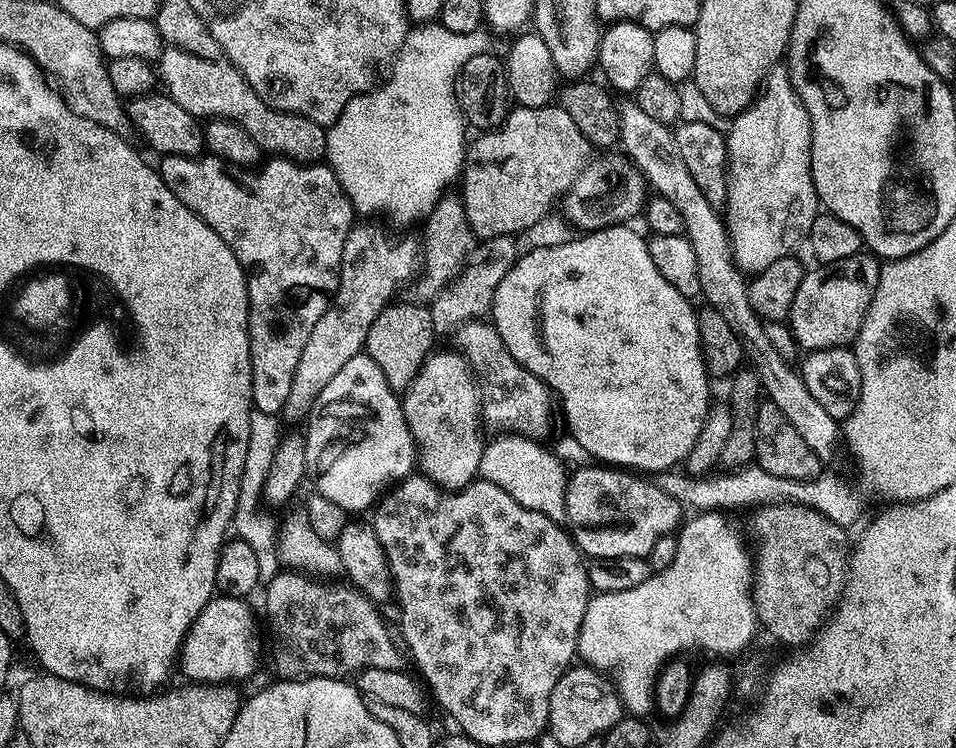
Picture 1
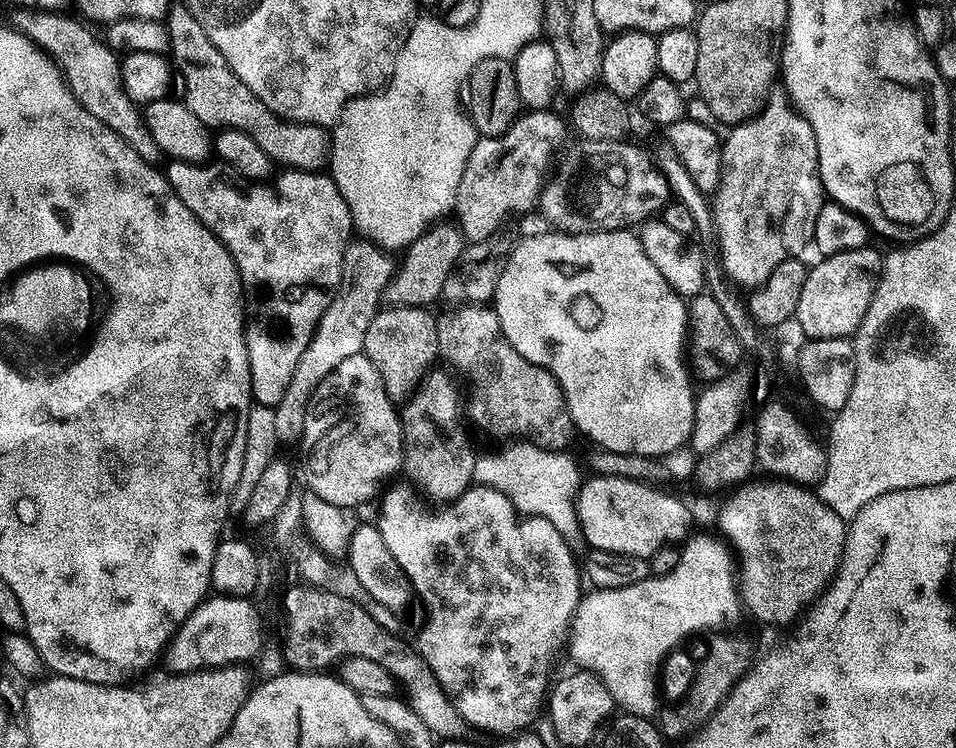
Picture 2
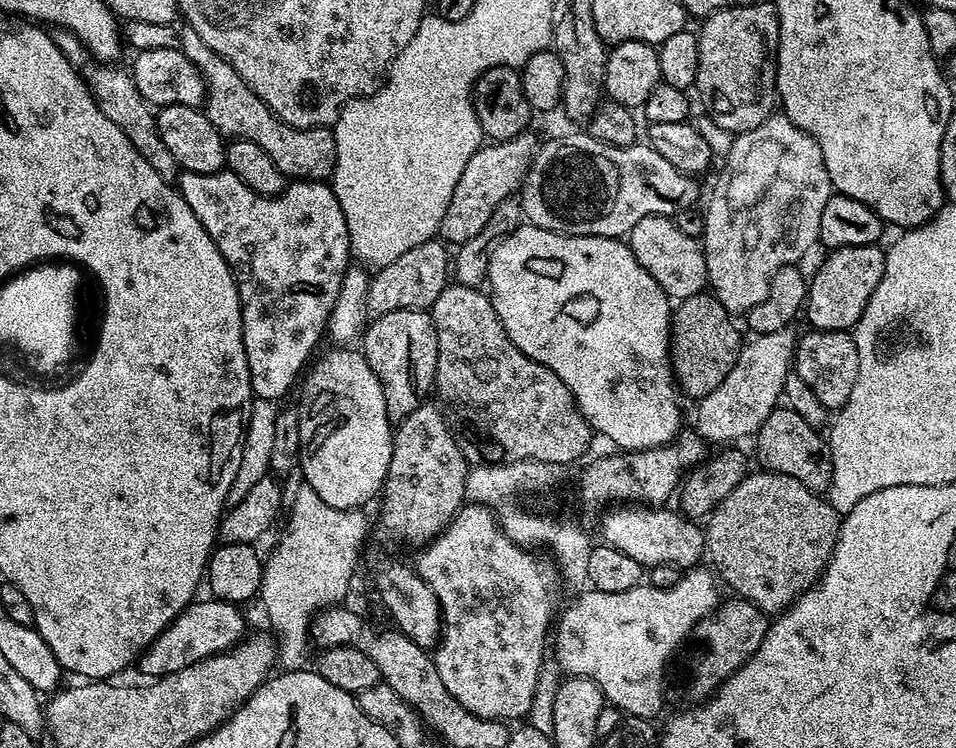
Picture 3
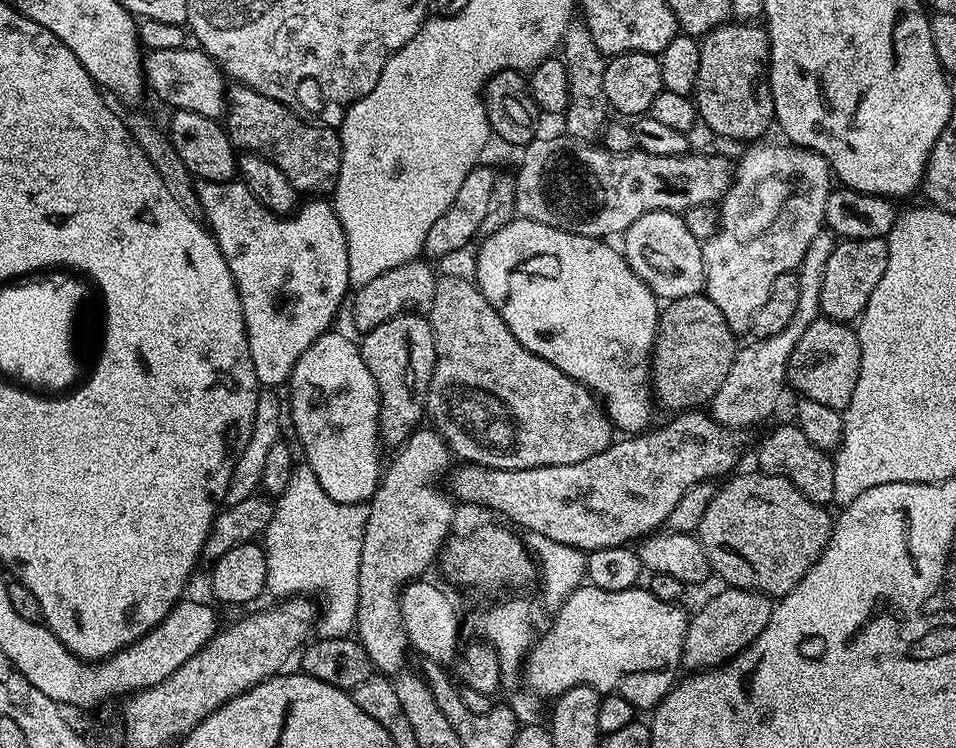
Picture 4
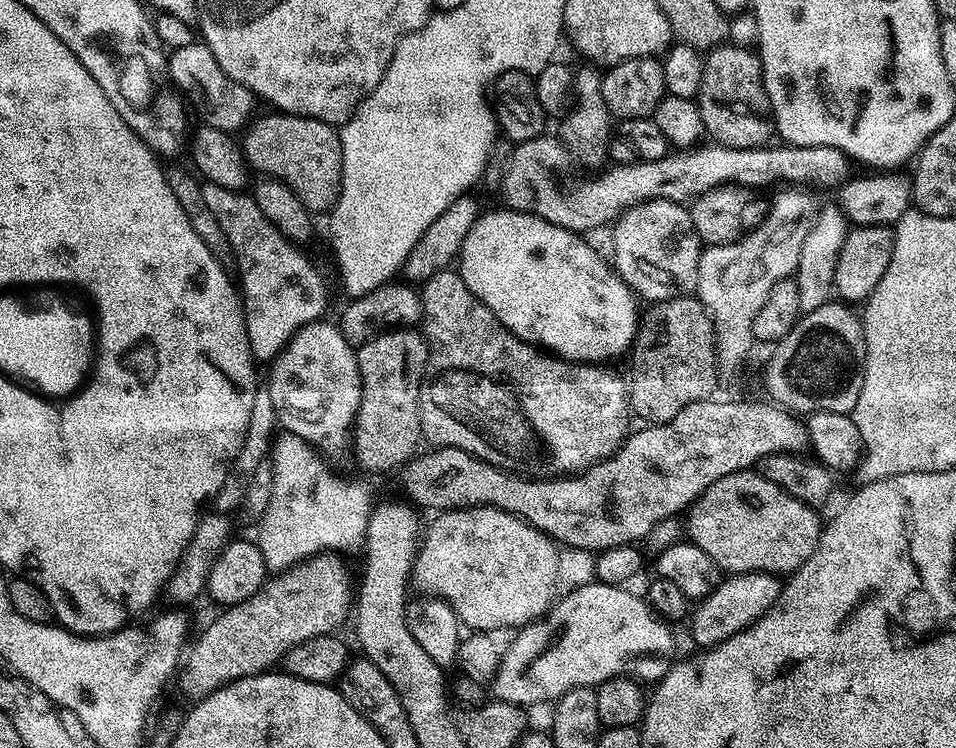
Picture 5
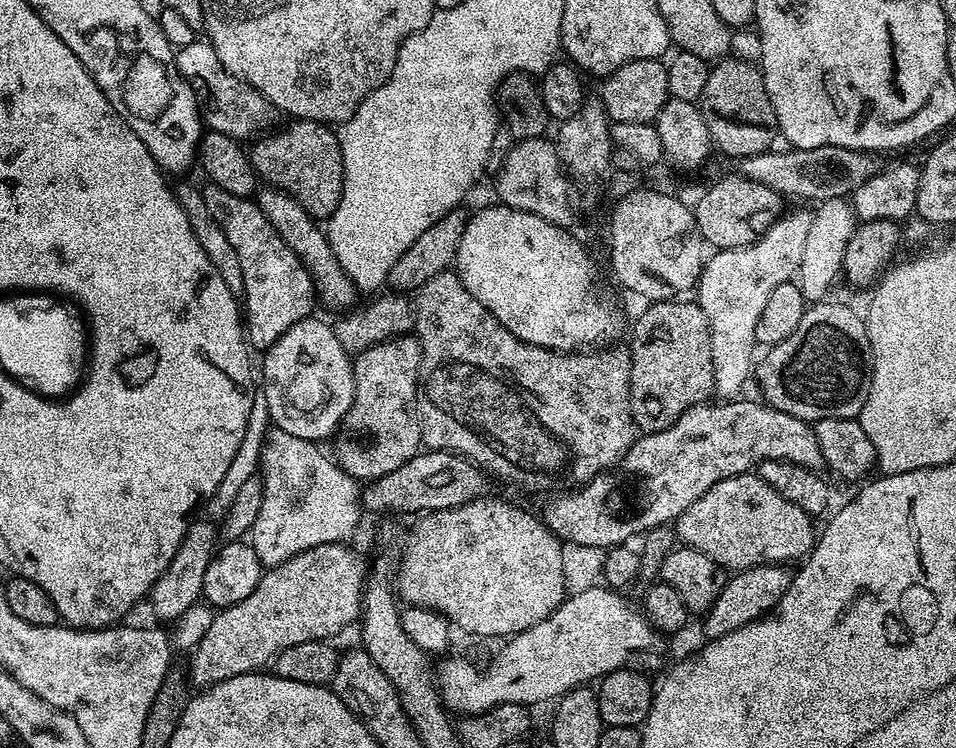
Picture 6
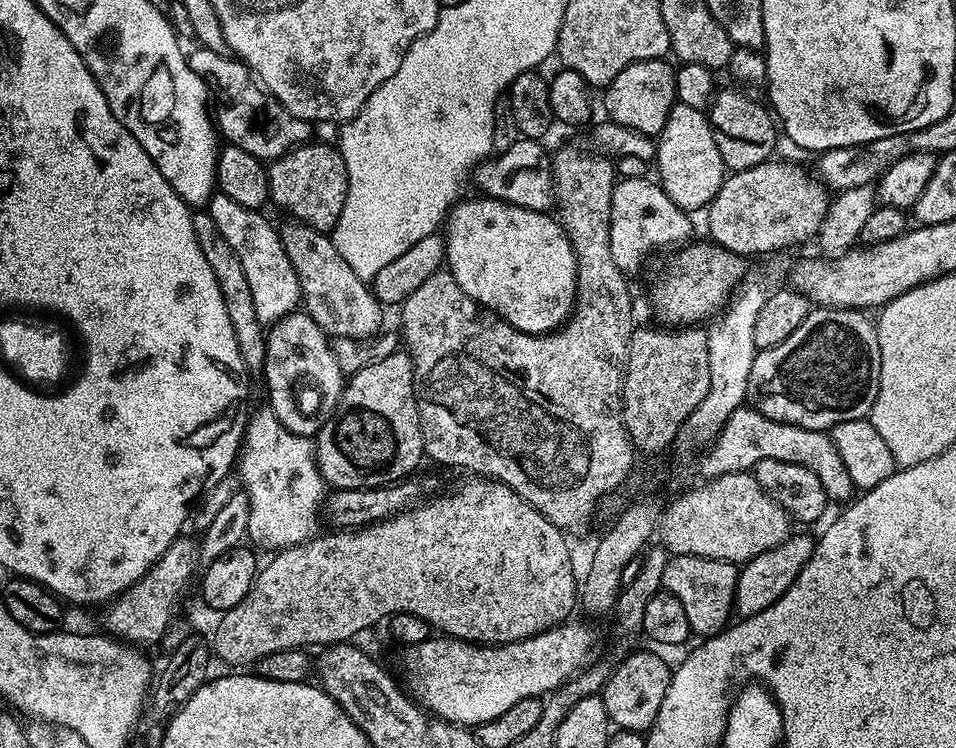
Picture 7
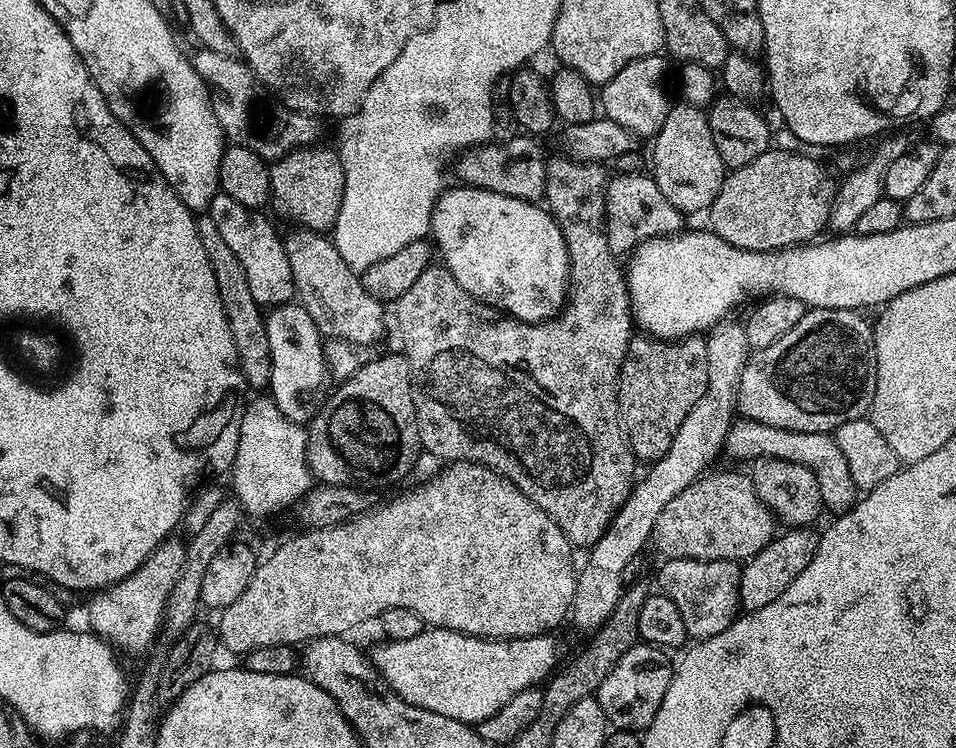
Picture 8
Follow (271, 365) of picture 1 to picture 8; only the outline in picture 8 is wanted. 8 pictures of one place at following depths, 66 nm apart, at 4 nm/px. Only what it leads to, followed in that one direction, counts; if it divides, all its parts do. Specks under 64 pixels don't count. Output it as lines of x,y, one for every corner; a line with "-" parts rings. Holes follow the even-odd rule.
219,191
206,214
214,226
218,226
222,239
230,245
230,250
234,250
238,262
242,262
242,270
246,270
246,286
250,286
250,294
257,304
279,306
296,296
294,278
290,274
290,258
286,258
281,233
276,233
275,226
263,216
263,211
242,206
242,202
234,202
234,198

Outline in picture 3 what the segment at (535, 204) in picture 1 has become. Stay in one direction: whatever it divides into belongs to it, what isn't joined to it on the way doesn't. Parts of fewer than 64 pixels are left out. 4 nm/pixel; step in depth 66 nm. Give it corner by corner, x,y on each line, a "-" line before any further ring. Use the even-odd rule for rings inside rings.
527,131
509,140
488,142
474,153
470,162
466,162
466,170
462,170
462,178
458,178
458,186
454,186
454,198
450,198
446,214
442,214
439,239
452,246
466,243
482,230
482,226
486,226
486,222
490,222
490,214
494,214
504,198
519,193
538,147
538,140
532,135

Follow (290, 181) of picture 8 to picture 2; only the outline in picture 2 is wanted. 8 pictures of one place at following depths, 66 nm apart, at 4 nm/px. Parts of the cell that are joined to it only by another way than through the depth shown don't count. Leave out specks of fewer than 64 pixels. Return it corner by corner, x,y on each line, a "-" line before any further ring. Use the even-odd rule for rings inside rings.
176,2
169,7
166,23
170,34
170,56
174,64
176,59
179,77
181,74
184,78
182,99
209,130
233,128
242,130
242,134
250,134
250,138
270,154
272,161
277,165
284,164
280,166
288,170
318,172
329,167
332,155
329,129
316,124
293,124
274,115
246,87
246,82
230,70
226,58
222,58
210,38
206,38
206,30
202,30
198,18
194,18
183,3

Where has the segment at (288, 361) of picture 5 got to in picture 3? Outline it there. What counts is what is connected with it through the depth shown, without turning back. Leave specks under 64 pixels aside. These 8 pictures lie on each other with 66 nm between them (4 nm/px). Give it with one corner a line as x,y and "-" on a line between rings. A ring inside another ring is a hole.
336,346
333,349
333,352
326,353
316,365
313,363
307,369
306,375
302,380
304,389
300,392
300,404
298,403
298,411
300,413
300,463
298,468
301,473
304,471
303,483
307,487
312,488
314,494
318,494
318,498
322,498
322,502
326,502
326,506
334,506
338,510
360,510
365,507
363,504
370,503
372,499
375,501
381,495
384,487
384,479
390,470
394,424
388,418
386,398
384,397
382,386
374,374
374,370
370,370
370,366
364,361
363,351
356,350
356,352
351,352
353,349
348,346

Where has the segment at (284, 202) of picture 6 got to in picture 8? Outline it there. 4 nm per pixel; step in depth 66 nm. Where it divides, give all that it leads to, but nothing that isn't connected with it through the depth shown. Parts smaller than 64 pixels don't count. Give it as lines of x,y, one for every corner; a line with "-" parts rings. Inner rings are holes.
292,230
289,236
283,237
283,242
286,258
290,258
290,274
294,278
298,302
308,311
310,318
314,318
321,337
346,340
353,346
372,344
383,338
385,305
366,294
358,273
346,266
346,262
342,262
342,254
338,254
335,243
327,235
307,230

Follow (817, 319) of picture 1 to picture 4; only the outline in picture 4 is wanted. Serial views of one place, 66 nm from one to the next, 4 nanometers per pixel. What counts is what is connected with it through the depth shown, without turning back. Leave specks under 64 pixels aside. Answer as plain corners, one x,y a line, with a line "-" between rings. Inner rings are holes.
887,239
840,240
830,254
822,275
821,313
829,320
859,321
866,310
866,302
870,302
870,294
874,294
874,286
878,286
886,270
887,261

